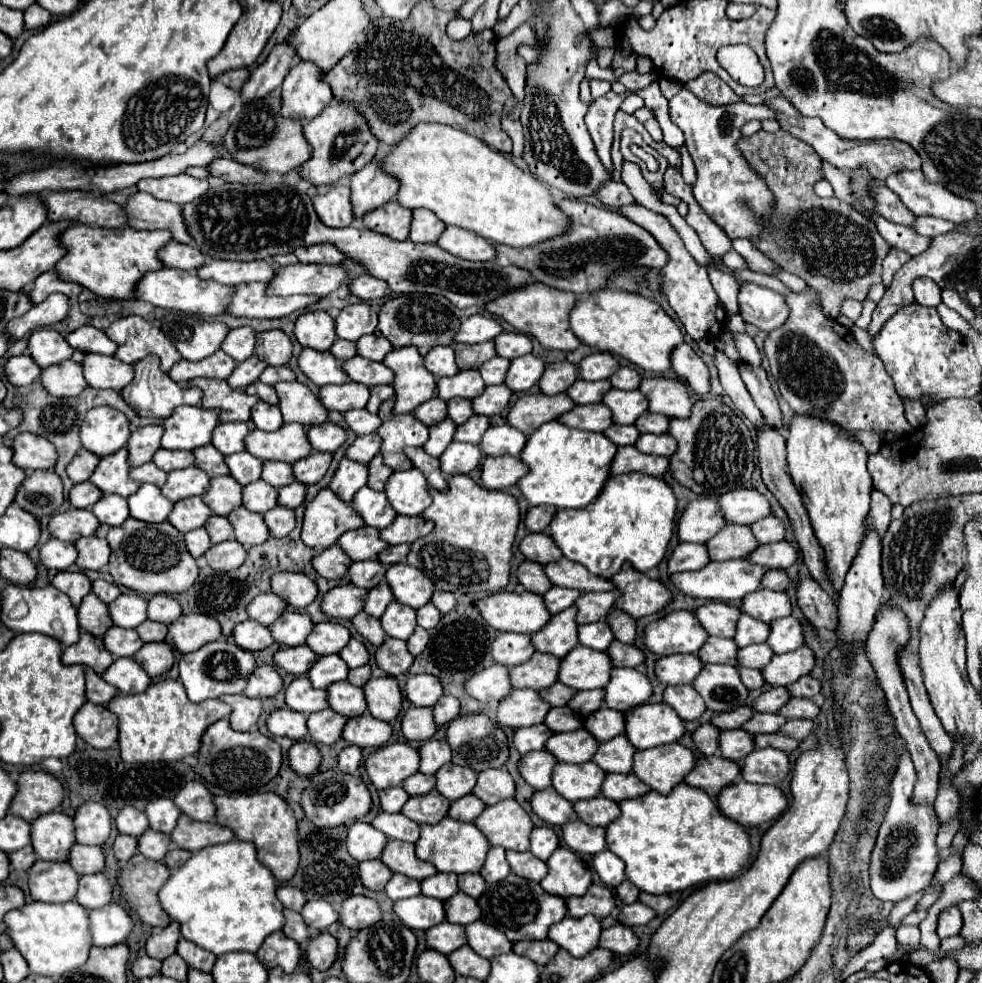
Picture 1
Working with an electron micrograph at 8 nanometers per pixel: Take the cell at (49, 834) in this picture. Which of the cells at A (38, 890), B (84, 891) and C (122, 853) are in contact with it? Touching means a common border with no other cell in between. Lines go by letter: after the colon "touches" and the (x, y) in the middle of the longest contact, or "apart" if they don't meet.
A: touches (52, 860)
B: apart
C: apart

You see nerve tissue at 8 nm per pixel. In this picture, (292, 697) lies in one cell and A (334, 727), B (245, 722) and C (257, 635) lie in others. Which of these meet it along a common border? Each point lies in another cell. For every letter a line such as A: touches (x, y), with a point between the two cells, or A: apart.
A: touches (317, 710)
B: apart
C: apart

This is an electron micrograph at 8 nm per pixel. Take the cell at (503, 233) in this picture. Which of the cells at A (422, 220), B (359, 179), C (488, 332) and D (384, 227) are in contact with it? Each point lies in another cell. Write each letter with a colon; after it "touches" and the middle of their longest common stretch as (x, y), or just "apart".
A: touches (432, 212)
B: touches (391, 175)
C: apart
D: touches (402, 205)

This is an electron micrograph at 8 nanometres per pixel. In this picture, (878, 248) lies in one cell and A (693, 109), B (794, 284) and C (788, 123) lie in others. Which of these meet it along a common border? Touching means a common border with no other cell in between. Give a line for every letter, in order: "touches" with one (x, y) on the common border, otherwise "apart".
A: touches (767, 185)
B: touches (797, 276)
C: touches (803, 140)

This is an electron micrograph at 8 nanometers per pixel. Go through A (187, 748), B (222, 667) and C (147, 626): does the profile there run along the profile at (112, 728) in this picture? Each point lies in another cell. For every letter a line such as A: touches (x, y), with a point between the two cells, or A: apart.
A: touches (118, 723)
B: apart
C: apart

